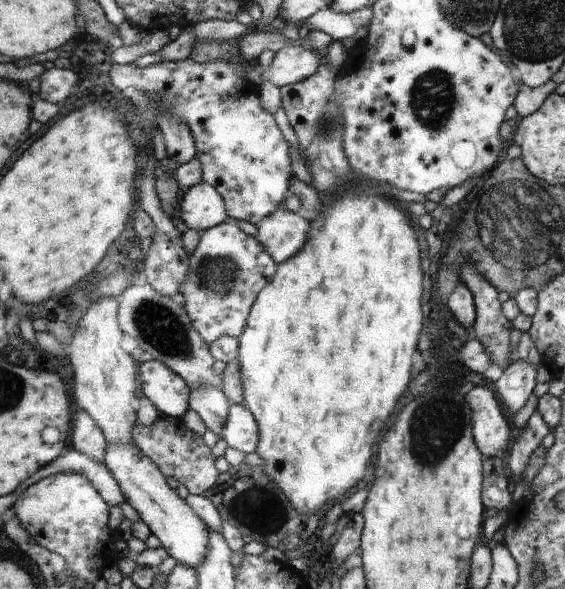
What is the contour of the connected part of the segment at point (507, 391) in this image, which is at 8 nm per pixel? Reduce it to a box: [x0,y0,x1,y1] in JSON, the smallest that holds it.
[494,359,536,412]

